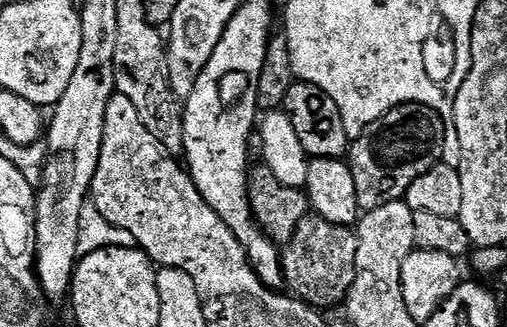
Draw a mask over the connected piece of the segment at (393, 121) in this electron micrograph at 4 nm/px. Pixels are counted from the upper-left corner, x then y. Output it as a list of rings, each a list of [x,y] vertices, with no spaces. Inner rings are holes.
[[[413,101],[386,111],[382,119],[370,123],[370,127],[366,127],[362,135],[351,142],[346,154],[361,210],[403,201],[406,191],[410,191],[410,183],[414,183],[418,175],[426,175],[430,167],[441,164],[445,136],[445,118],[429,105]]]

